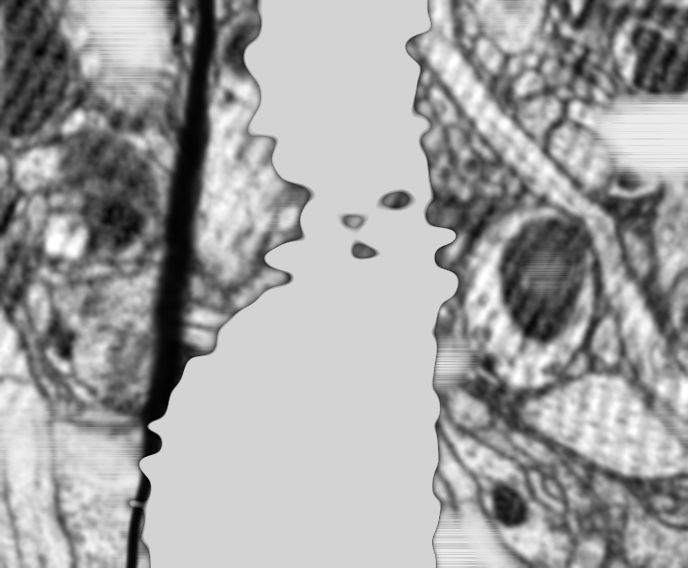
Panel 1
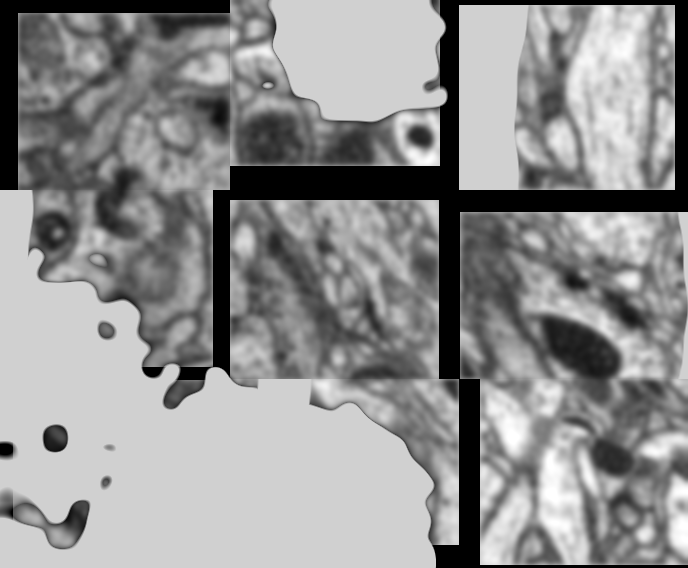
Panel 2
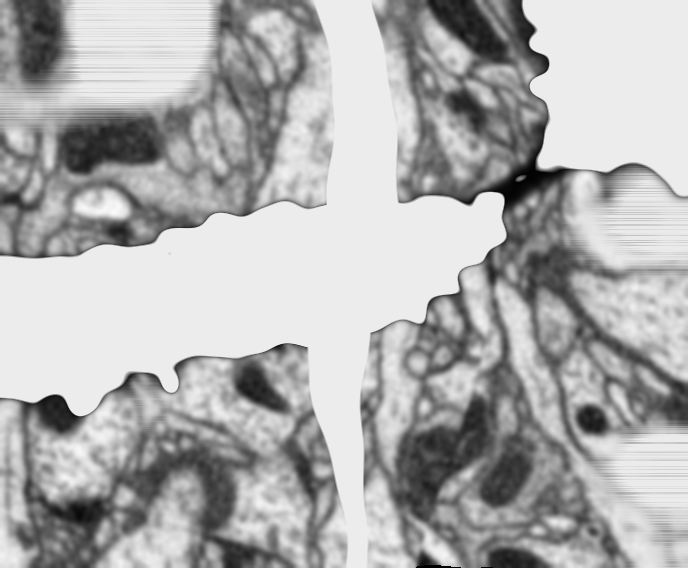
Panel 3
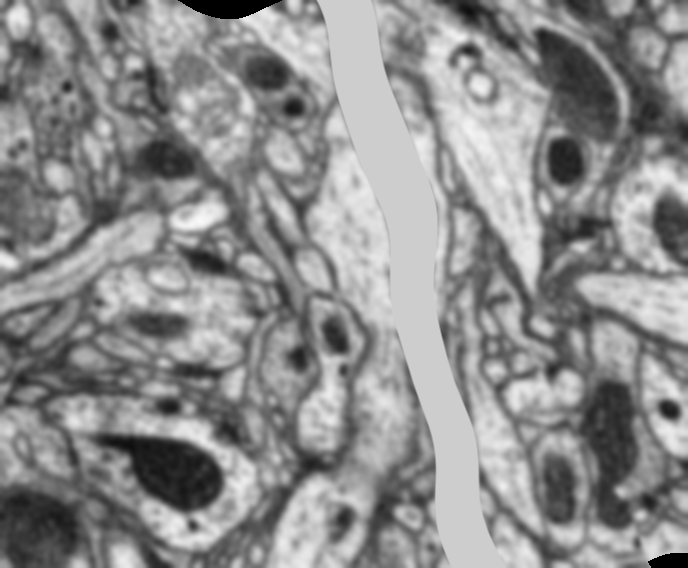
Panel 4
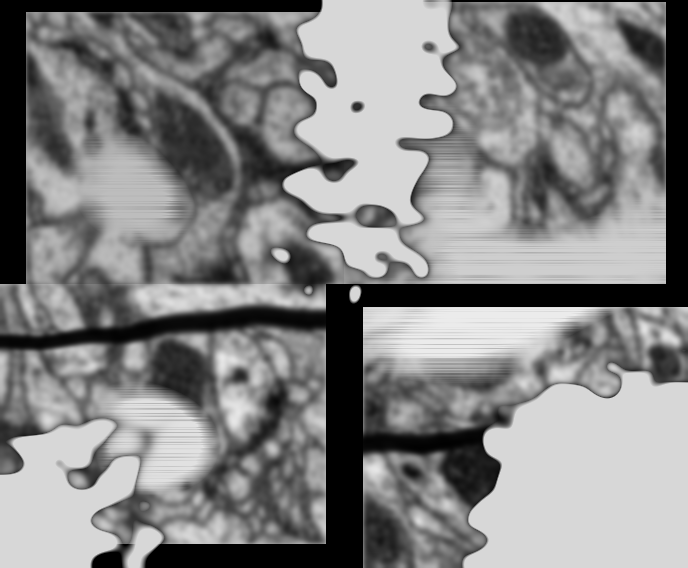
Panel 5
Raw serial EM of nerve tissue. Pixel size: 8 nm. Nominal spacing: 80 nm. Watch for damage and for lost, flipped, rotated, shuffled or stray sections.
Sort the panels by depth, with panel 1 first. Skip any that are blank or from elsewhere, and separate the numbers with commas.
1, 3, 2, 4, 5

